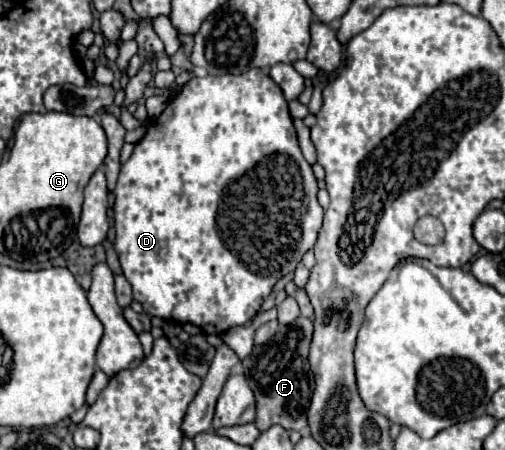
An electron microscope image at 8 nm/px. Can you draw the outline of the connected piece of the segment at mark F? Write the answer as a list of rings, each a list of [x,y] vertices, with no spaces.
[[[298,317],[292,325],[288,325],[280,335],[274,335],[266,343],[264,353],[254,353],[242,361],[244,375],[248,379],[250,389],[256,395],[256,427],[266,431],[272,425],[282,425],[284,429],[304,429],[306,413],[310,407],[314,375],[308,363],[308,349],[312,339],[312,321],[308,317]]]

